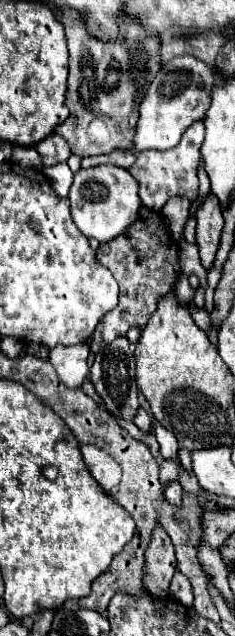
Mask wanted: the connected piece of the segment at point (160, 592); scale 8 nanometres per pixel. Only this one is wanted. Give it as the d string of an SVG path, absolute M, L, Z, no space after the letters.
M156 526L152 542L146 550L146 578L148 592L156 598L168 598L168 586L176 568L176 556L172 540L162 526Z

